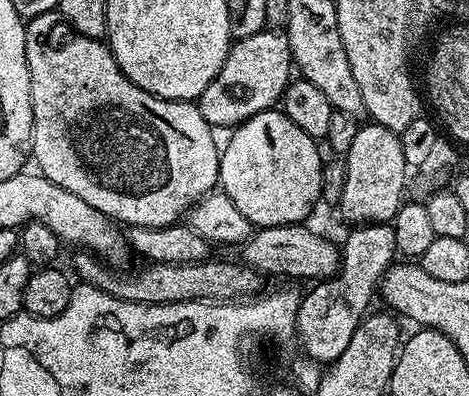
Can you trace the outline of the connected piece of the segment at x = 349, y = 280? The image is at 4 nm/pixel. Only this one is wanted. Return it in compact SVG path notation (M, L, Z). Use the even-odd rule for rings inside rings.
M392 223L362 224L352 231L346 238L345 245L340 245L341 263L336 276L314 283L310 287L313 289L309 293L306 291L301 297L295 336L298 341L301 339L301 344L305 347L304 355L322 366L328 366L339 358L339 354L342 354L354 337L356 328L370 311L369 303L373 296L375 300L378 295L378 281L365 280L365 272L376 277L380 268L393 267L398 255Z

